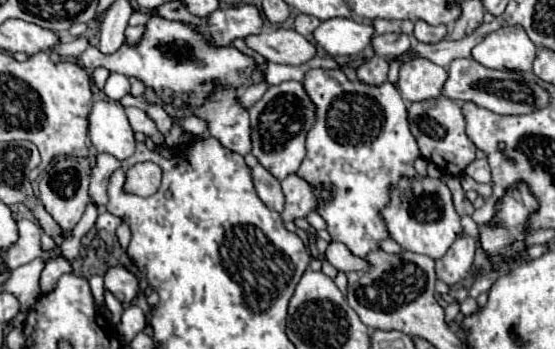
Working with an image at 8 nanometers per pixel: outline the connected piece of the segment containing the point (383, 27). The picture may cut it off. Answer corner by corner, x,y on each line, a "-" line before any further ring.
373,20
371,22
377,34
387,34
387,32
405,32
411,34
413,32
413,24
411,22
403,22
403,20

